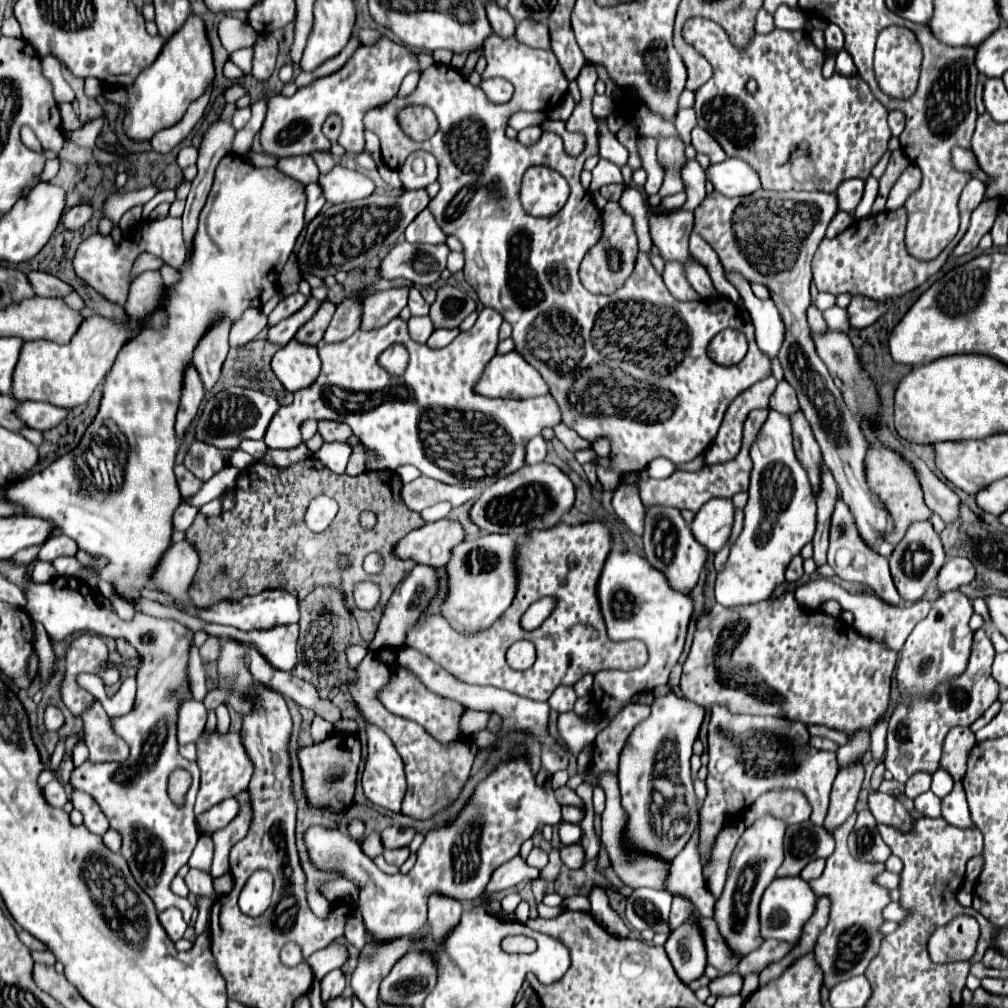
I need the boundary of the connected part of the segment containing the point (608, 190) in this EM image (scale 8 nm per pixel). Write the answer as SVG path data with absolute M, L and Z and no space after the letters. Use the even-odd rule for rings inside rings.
M605 185L599 189L599 193L607 199L607 201L619 201L621 193L623 193L623 185Z

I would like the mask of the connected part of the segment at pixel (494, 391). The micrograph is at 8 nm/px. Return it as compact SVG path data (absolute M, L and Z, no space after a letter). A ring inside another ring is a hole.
M511 351L491 359L475 391L487 397L529 399L549 395L549 385L517 351Z

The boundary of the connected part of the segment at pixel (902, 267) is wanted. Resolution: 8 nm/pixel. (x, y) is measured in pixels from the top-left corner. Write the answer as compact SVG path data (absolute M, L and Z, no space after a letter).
M971 179L959 197L959 215L961 225L955 239L941 251L939 257L923 263L917 259L911 259L911 255L905 249L905 221L907 215L903 209L897 211L883 211L879 215L865 217L861 221L853 221L843 233L839 233L833 239L823 239L815 257L813 257L813 283L819 291L827 291L833 295L851 293L851 295L867 295L871 299L897 299L905 295L907 291L913 291L921 283L925 283L931 275L935 275L947 255L953 251L953 247L961 241L961 237L967 231L971 211L981 203L983 199L983 181Z

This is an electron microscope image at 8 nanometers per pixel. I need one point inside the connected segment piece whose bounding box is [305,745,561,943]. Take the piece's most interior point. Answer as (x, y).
(506, 808)

